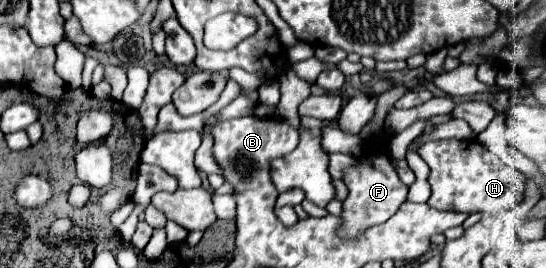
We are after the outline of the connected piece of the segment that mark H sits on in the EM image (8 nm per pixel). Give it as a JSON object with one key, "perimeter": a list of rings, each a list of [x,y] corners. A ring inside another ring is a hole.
{"perimeter":[[[477,140],[427,142],[419,148],[419,156],[431,168],[429,174],[431,198],[427,204],[435,210],[495,214],[513,208],[523,200],[525,176],[511,166],[491,164],[489,154],[483,154],[483,146]]]}

